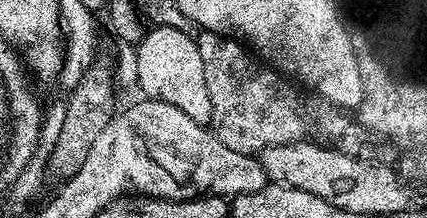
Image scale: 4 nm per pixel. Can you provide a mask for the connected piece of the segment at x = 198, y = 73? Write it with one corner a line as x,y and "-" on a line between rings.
154,26
147,29
142,35
141,42
137,43
134,59
136,60
136,83
137,89
143,90
147,99
155,102
163,102
164,104
172,104
172,108
180,108
180,112
185,112
187,116
192,116
192,120
196,120
198,126
210,126
212,120
212,99
208,96
208,84
204,84
204,60
200,60
200,52
198,51
197,41
193,37
189,38
189,33
186,30
177,30
176,28
166,26

